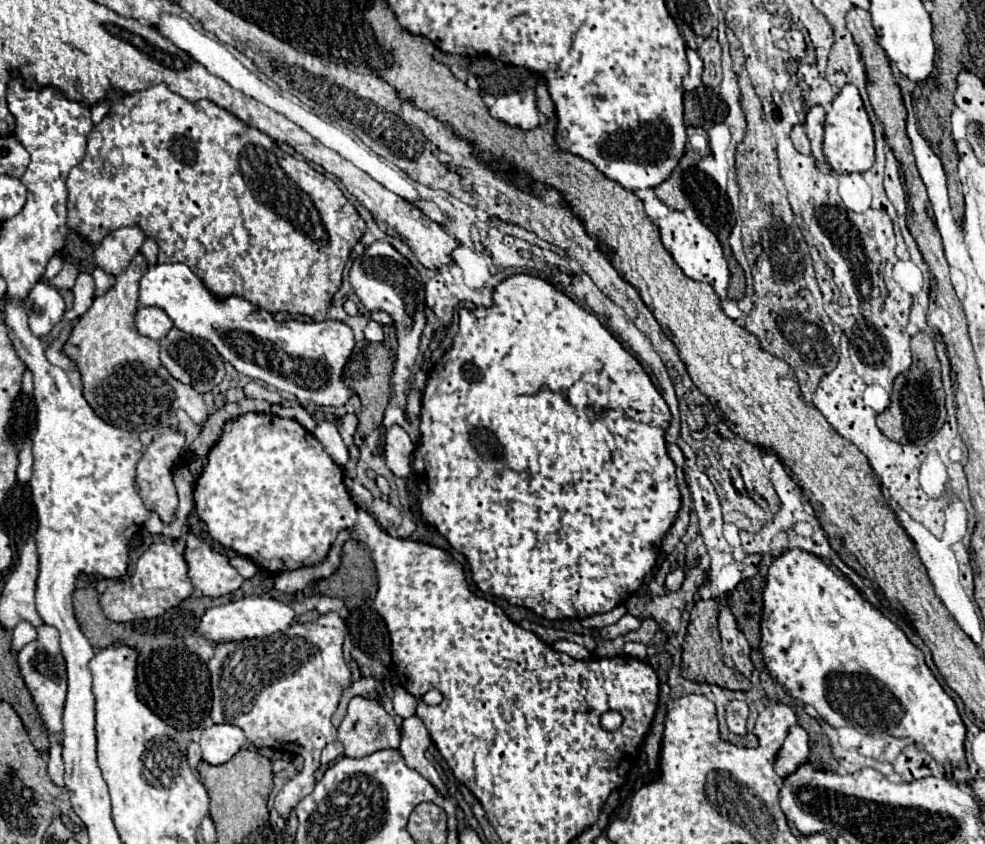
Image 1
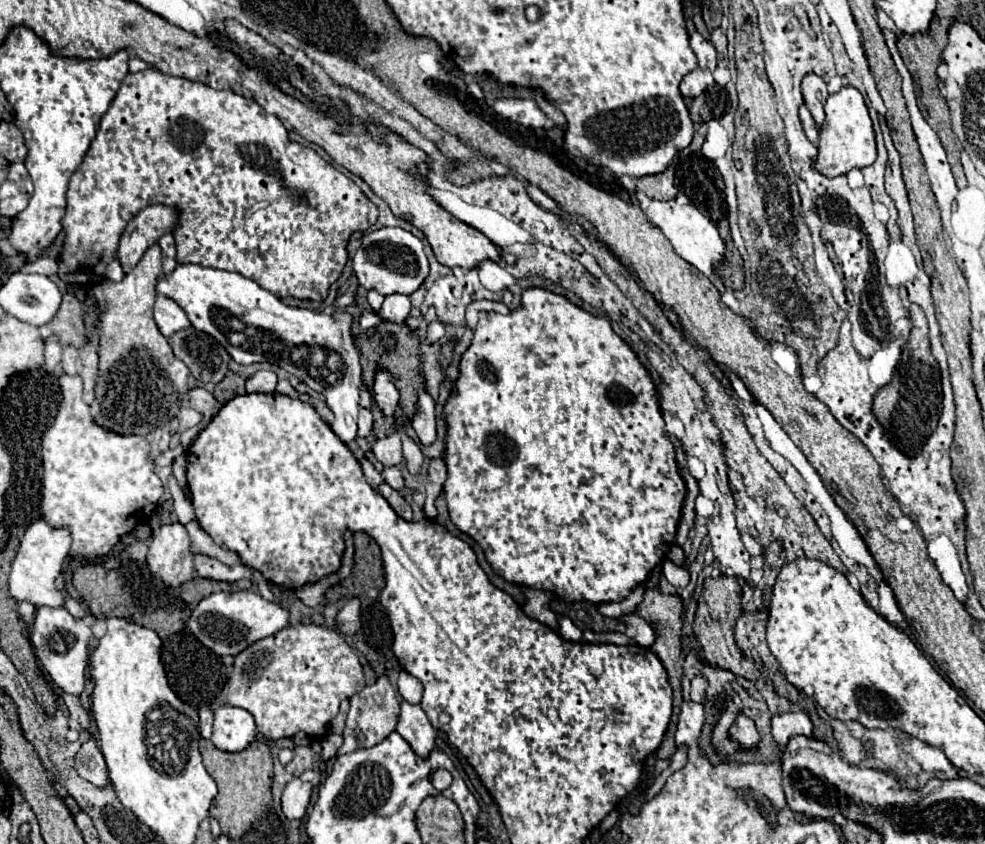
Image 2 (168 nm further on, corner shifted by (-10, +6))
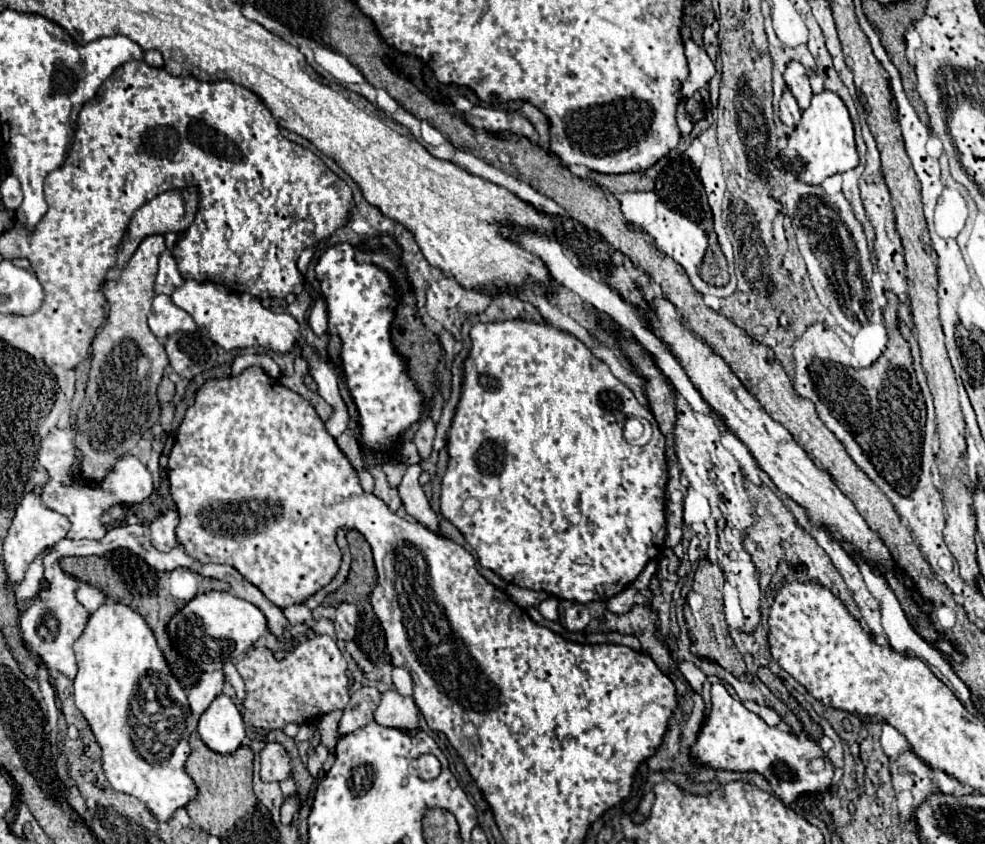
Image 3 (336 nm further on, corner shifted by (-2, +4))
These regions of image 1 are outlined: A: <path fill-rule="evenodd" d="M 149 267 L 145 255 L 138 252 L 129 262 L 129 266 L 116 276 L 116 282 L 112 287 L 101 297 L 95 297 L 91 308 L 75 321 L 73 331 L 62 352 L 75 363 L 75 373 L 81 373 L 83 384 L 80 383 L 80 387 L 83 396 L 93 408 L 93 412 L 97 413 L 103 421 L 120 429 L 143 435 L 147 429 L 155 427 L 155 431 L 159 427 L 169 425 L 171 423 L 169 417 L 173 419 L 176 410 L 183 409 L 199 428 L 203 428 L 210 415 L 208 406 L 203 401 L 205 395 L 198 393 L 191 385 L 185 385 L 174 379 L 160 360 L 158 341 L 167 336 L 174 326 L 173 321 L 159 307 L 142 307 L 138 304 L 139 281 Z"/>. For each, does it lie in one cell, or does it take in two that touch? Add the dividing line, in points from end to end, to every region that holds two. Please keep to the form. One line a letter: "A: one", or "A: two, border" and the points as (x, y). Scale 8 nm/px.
A: two, border (139, 305), (134, 315), (135, 326), (143, 335), (157, 342)

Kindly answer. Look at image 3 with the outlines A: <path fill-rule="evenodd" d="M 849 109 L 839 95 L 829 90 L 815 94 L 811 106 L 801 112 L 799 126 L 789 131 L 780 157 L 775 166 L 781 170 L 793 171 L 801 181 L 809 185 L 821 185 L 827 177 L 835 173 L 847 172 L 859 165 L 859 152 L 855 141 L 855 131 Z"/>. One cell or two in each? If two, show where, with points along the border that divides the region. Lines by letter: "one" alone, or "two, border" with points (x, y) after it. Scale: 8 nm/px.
A: one

